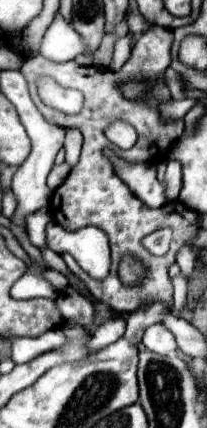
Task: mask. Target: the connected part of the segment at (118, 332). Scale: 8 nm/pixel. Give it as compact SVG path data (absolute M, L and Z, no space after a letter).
M123 318L109 320L109 322L101 324L95 330L95 334L93 334L93 338L91 338L91 342L87 346L93 348L93 352L97 352L97 350L101 350L101 348L117 342L123 336L123 332L125 332L125 320Z

